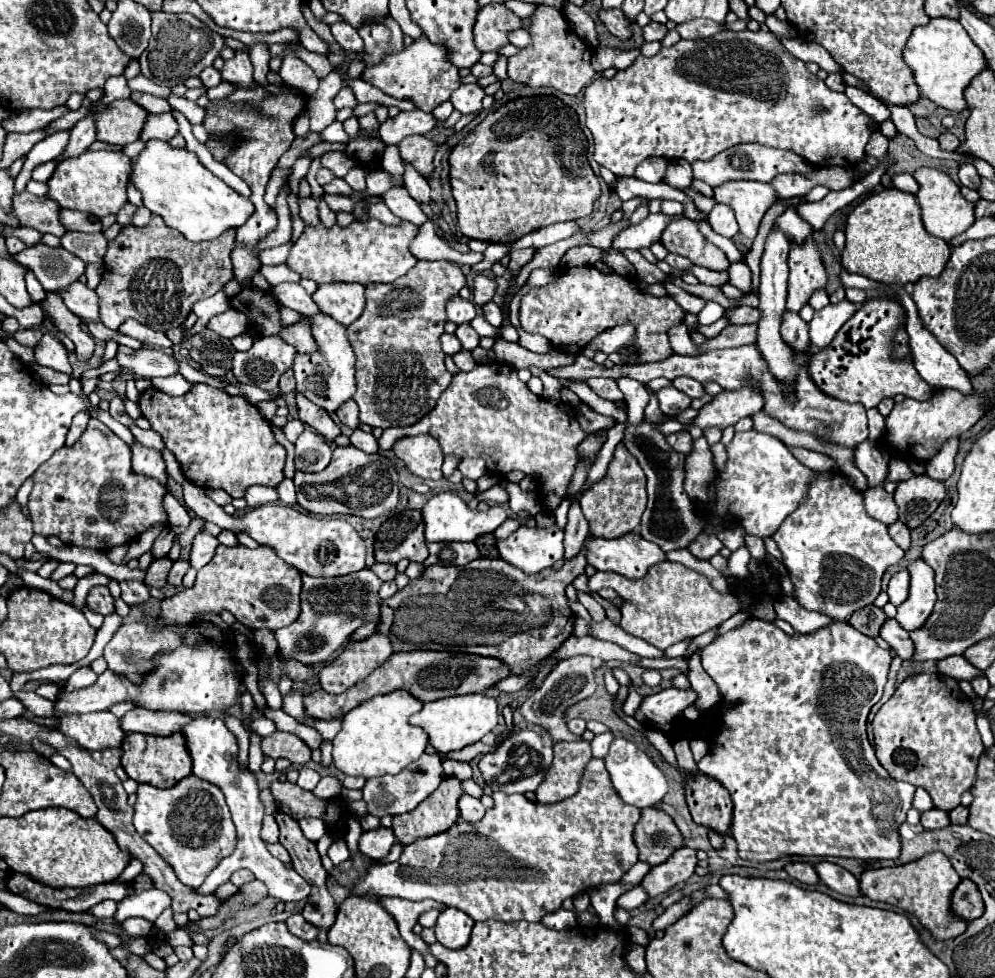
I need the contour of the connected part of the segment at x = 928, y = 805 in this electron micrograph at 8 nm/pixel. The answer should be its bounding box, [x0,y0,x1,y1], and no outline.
[913,788,933,812]

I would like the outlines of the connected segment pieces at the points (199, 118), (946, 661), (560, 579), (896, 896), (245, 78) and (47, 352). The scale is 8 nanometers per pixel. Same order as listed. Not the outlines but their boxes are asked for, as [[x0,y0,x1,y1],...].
[[167,96,205,124],[937,656,979,680],[377,546,585,674],[859,852,967,940],[221,52,255,90],[35,334,81,394]]

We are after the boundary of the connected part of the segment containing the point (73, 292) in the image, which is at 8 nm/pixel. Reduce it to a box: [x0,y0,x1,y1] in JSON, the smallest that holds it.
[59,282,99,322]

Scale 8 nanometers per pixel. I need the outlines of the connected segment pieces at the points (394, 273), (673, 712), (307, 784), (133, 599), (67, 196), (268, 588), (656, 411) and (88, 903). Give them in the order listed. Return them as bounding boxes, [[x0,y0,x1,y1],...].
[[287,157,419,284],[639,688,695,724],[297,766,321,790],[119,580,149,606],[47,150,131,218],[161,546,301,630],[644,393,675,424],[7,874,127,912]]

